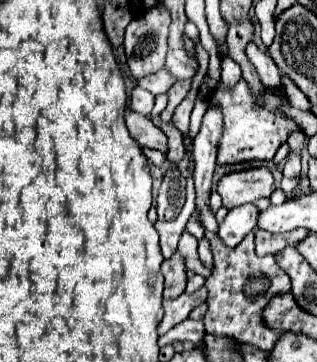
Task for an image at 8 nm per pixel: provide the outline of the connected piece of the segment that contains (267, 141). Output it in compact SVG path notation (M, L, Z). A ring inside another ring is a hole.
M239 80L235 88L221 86L211 94L211 104L219 104L223 110L223 136L219 142L217 164L231 164L231 162L245 162L245 160L271 160L281 144L287 142L291 132L297 132L299 126L293 118L289 118L281 106L289 104L285 88L269 90L259 100L251 94L251 88L245 80Z

